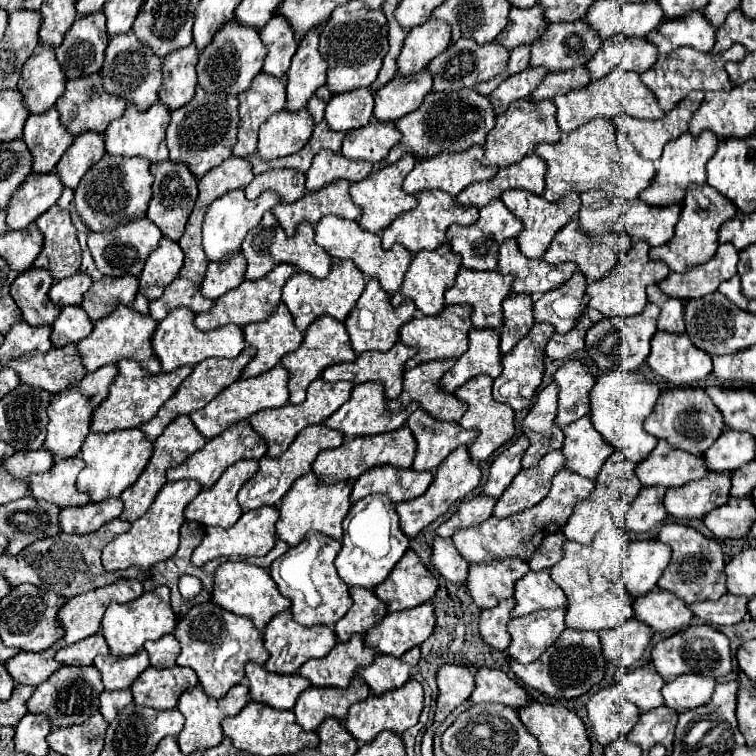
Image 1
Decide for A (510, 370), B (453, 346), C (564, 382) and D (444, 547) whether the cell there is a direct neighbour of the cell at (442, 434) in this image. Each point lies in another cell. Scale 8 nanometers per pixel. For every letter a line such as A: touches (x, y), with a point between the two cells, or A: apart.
A: apart
B: apart
C: apart
D: apart

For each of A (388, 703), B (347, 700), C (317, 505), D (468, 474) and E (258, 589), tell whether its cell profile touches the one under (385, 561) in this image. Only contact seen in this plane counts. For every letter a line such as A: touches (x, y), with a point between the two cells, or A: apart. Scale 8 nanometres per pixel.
A: apart
B: apart
C: touches (342, 523)
D: touches (402, 530)
E: apart

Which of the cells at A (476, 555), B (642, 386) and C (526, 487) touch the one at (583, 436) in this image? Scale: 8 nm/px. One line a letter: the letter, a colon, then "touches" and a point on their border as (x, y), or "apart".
A: touches (579, 474)
B: touches (598, 432)
C: touches (564, 456)

